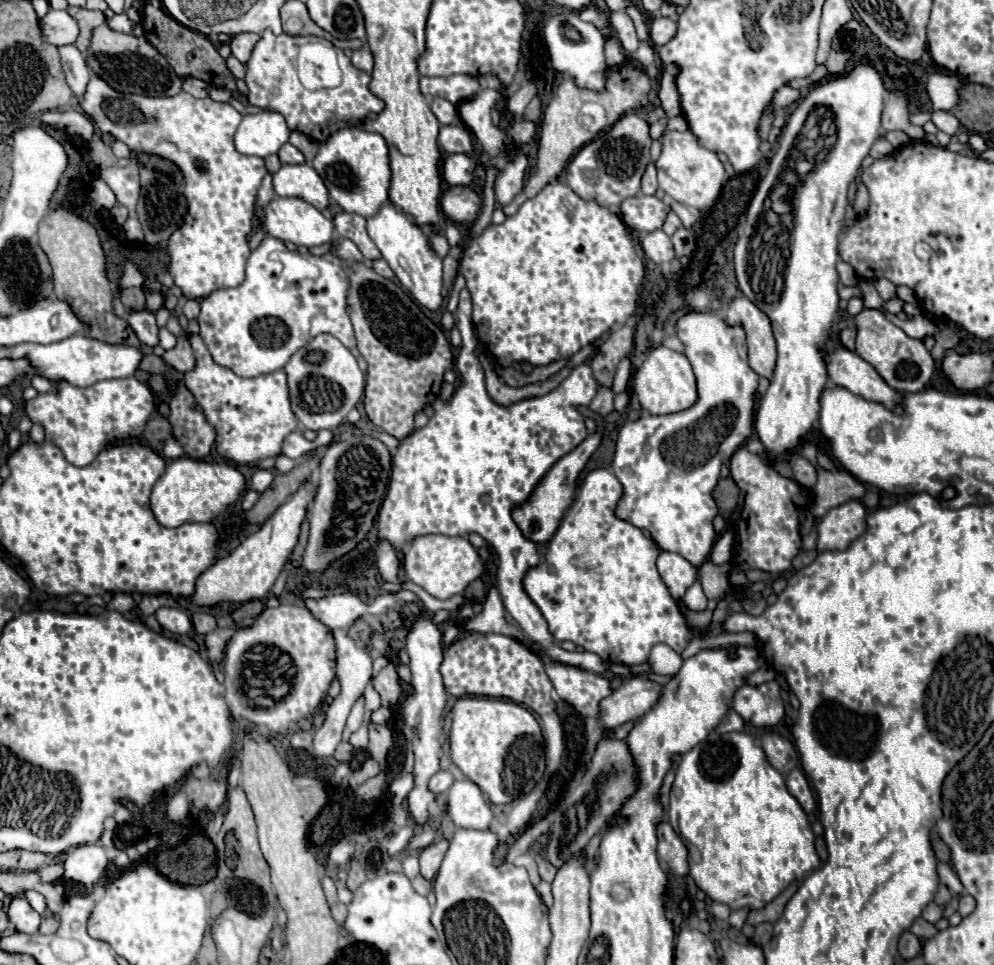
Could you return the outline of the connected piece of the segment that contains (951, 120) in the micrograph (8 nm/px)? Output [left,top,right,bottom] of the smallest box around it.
[932,111,960,135]

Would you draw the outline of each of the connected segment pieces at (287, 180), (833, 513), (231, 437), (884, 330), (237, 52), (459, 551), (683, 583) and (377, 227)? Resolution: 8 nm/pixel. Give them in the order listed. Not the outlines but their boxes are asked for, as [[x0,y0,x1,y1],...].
[[272,165,328,211],[816,501,866,551],[184,335,298,463],[854,309,936,393],[230,33,260,63],[404,535,482,599],[658,551,696,599],[368,203,442,311]]

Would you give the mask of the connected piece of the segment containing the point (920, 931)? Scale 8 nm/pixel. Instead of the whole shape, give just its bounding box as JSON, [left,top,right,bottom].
[910,917,938,939]

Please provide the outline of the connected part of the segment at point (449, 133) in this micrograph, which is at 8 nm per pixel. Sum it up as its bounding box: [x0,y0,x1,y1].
[438,125,472,153]

